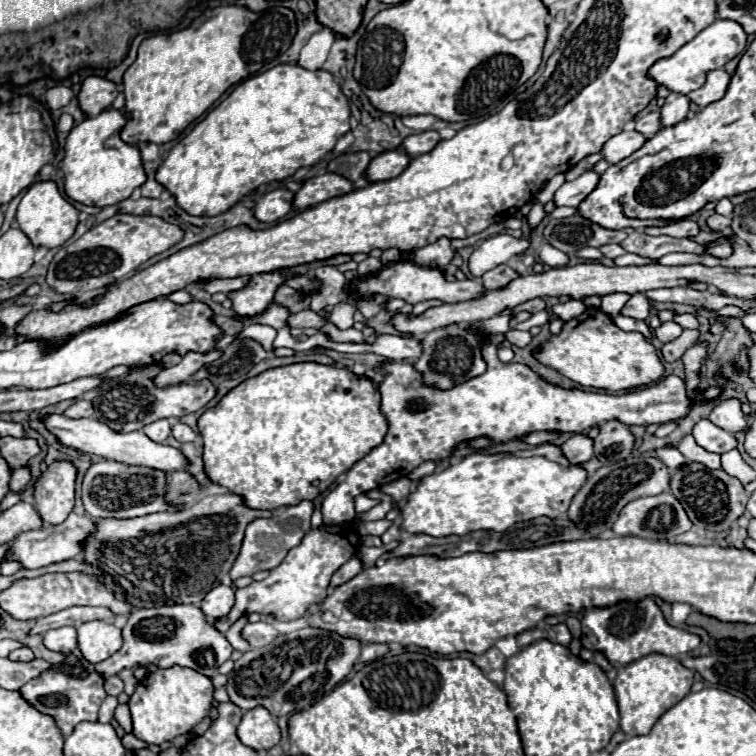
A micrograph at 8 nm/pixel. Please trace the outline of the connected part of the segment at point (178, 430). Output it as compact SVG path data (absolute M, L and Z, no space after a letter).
M177 422L177 424L173 424L173 428L171 428L173 432L173 436L179 440L179 442L193 442L195 438L197 438L197 434L187 426L187 424L183 424L183 422Z

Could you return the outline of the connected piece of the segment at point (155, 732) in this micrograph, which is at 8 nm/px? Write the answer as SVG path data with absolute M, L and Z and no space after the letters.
M181 666L165 670L159 668L137 684L137 690L129 700L133 734L147 744L159 746L163 742L169 742L179 734L191 732L193 726L209 714L211 702L213 702L213 684L207 676Z

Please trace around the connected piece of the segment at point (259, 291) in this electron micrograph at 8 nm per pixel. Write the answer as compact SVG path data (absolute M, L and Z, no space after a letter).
M289 268L289 270L277 270L269 274L255 274L249 278L249 286L239 292L231 292L229 298L233 300L233 310L241 318L253 318L257 314L263 314L271 304L275 290L285 284L285 280L293 276L305 274L305 268Z

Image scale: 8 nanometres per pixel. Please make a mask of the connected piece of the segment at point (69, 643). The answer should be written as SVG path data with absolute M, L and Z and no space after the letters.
M63 626L63 628L49 630L49 632L43 636L43 644L45 644L45 648L49 648L49 650L53 650L53 652L71 654L71 652L77 648L75 628Z

